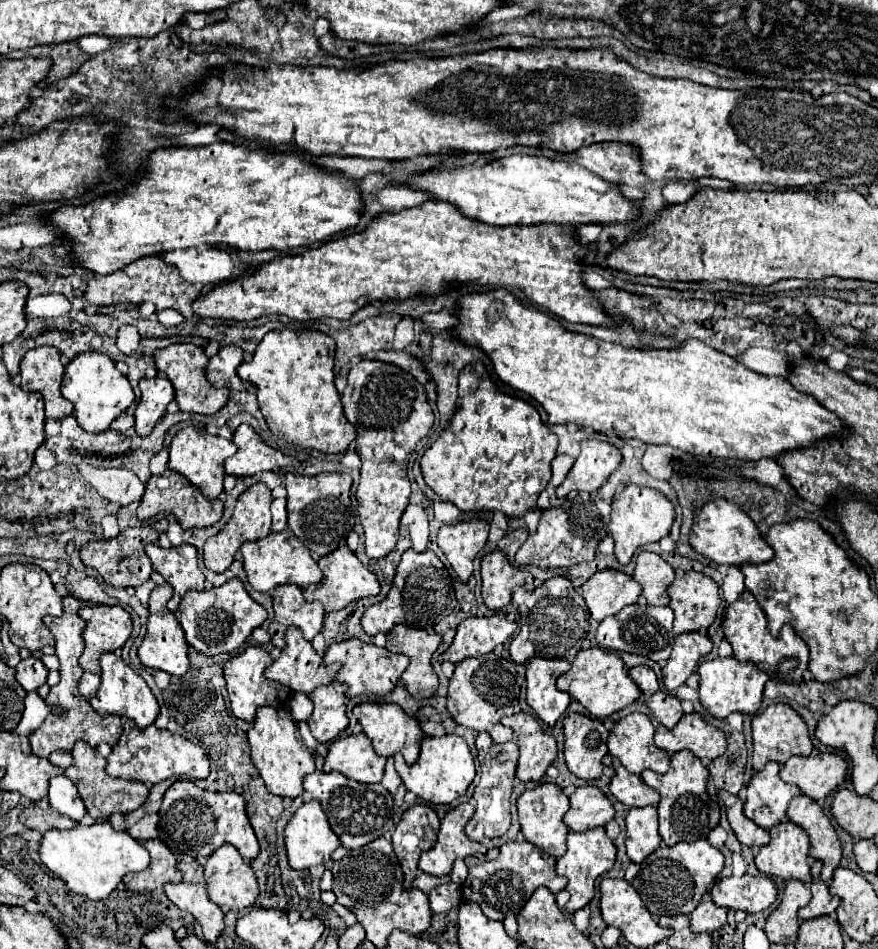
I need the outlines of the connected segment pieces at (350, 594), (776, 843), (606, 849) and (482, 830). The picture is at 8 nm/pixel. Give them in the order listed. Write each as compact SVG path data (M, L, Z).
M340 546L336 552L330 552L326 556L322 556L318 560L318 566L322 568L324 572L324 580L316 586L316 588L306 588L304 590L304 598L308 602L314 602L314 600L320 600L324 604L324 610L326 612L332 612L332 610L342 610L344 606L348 606L350 602L354 600L360 600L360 598L366 598L366 596L374 596L380 592L380 584L378 584L378 578L376 574L372 574L358 558L356 554L348 548L348 546Z
M782 822L770 828L770 844L756 854L756 866L764 874L780 876L784 880L798 878L806 884L812 882L808 864L808 834L794 822Z
M592 828L586 832L570 832L568 834L568 850L566 854L556 862L556 874L566 876L568 878L568 886L566 890L570 892L570 900L566 902L566 912L574 914L576 910L584 908L592 898L594 898L594 884L596 878L606 874L616 860L616 846L614 842L606 836L604 828Z
M480 732L476 738L476 748L478 748L478 762L480 762L480 782L474 788L474 806L476 812L466 824L466 834L472 840L484 840L484 838L498 838L502 836L510 824L512 824L512 804L510 804L510 794L514 788L516 780L516 764L518 764L518 746L516 742L504 742L496 744L490 734Z

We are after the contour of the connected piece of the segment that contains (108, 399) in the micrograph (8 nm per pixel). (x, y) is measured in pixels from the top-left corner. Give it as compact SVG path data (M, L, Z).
M84 352L66 366L62 380L62 394L74 404L74 416L78 424L86 432L94 434L108 430L110 424L134 402L134 390L128 378L120 374L116 364L108 356L100 352Z

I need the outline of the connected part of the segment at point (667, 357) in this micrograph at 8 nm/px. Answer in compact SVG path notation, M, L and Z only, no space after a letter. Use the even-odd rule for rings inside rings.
M506 288L464 294L458 298L456 318L458 324L452 328L456 340L484 350L498 378L510 388L538 400L548 412L550 424L576 424L580 428L592 428L594 432L636 438L644 444L670 444L694 456L740 460L776 458L784 450L810 446L832 434L846 434L844 422L836 418L836 414L820 406L816 398L798 392L788 380L752 372L728 354L712 350L712 346L694 338L688 338L684 346L676 346L676 350L636 350L604 342L562 328L560 322L536 310L532 304L518 300Z

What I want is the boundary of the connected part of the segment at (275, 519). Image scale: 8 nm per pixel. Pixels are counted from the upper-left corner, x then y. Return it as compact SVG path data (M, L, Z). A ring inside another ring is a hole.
M278 498L272 502L272 530L274 532L282 532L288 522L286 522L288 514L286 514L286 498Z

